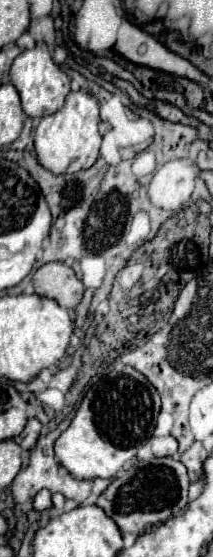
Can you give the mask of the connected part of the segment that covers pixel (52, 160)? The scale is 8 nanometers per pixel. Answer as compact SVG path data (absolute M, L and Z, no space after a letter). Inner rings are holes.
M87 90L69 92L69 96L65 98L65 106L55 114L45 116L35 128L35 152L39 164L51 170L53 174L77 172L93 166L101 146L101 134L97 126L99 102L95 100L95 96L91 96Z

